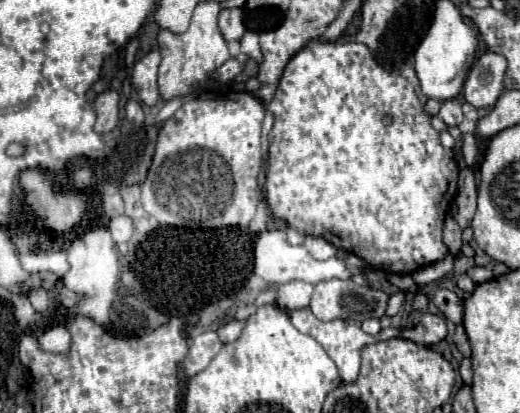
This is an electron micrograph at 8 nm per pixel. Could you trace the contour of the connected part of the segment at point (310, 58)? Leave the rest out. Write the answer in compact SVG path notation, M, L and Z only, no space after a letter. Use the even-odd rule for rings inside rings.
M311 40L303 50L299 50L289 64L285 66L285 72L279 80L277 92L273 96L273 100L269 102L267 110L275 116L275 124L273 130L269 134L269 168L267 168L267 204L273 212L275 218L285 220L291 228L303 232L303 234L311 234L311 236L321 236L327 242L331 242L335 248L343 248L349 250L353 254L357 254L359 258L363 258L369 266L379 268L383 272L389 274L411 274L431 262L439 262L447 256L447 248L441 242L441 230L443 230L443 220L445 214L451 206L451 202L455 200L457 194L457 160L455 160L455 152L447 150L441 146L439 142L439 132L435 132L431 128L429 116L423 112L423 104L419 102L417 94L413 92L413 86L397 76L391 74L387 70L383 70L371 56L367 46L359 46L359 44L335 44L335 42L325 42L325 40ZM389 114L393 118L391 124L383 124L383 116Z

